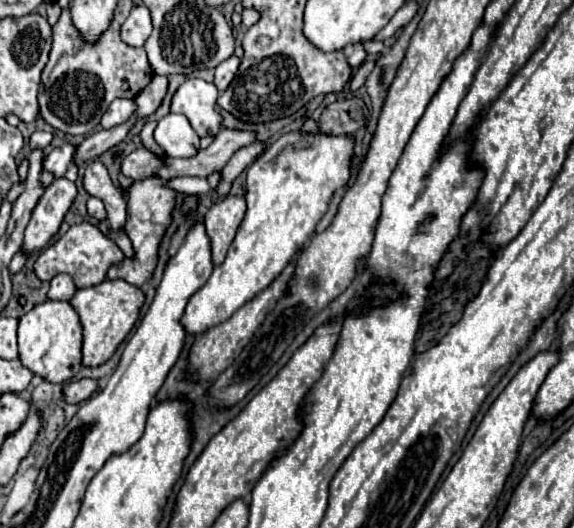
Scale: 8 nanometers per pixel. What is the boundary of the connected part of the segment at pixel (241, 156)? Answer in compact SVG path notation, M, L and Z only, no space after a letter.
M253 142L251 146L245 146L245 148L241 148L241 150L237 150L233 154L233 158L227 162L227 166L221 172L221 182L219 182L221 196L229 194L231 182L261 154L261 150L263 150L263 144L261 142Z

